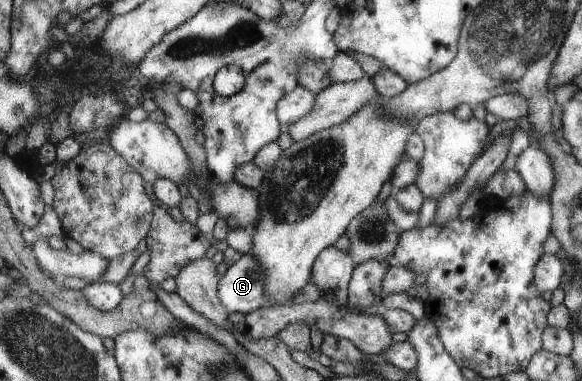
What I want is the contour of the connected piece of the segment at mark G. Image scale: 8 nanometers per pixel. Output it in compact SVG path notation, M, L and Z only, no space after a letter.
M241 254L218 279L217 293L222 306L229 312L249 313L264 305L262 267L251 254Z

